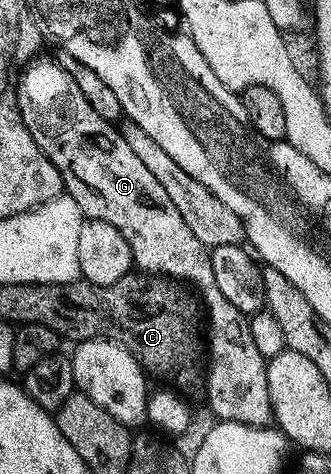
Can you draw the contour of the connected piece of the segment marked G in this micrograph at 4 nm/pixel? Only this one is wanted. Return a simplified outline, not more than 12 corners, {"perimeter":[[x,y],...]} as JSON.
{"perimeter":[[55,58],[18,79],[38,149],[144,271],[196,283],[209,248]]}

